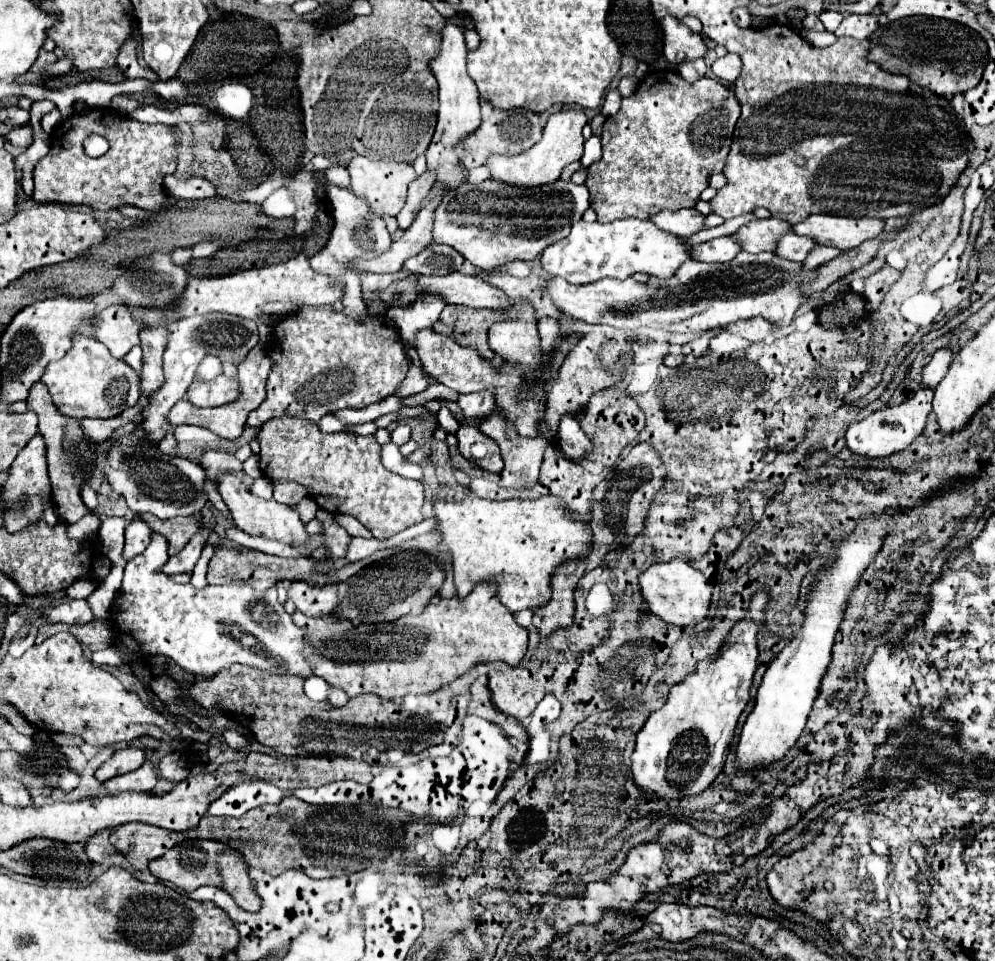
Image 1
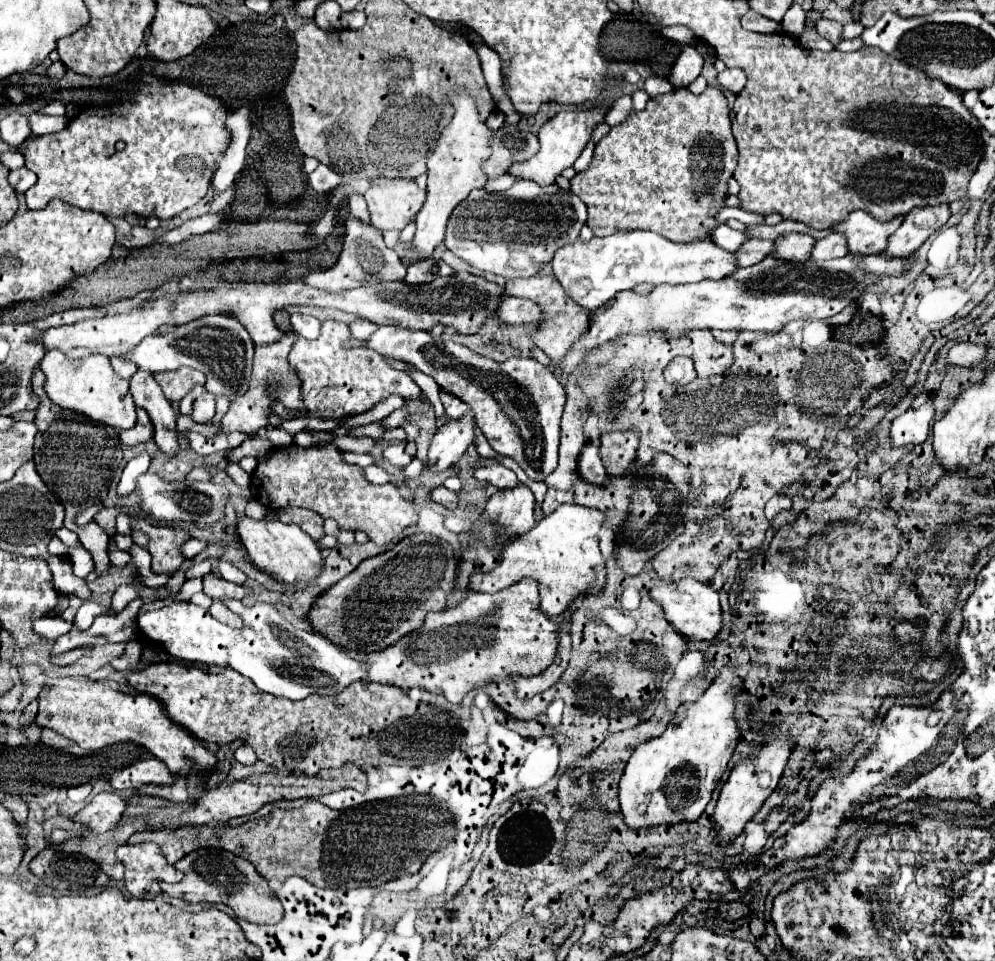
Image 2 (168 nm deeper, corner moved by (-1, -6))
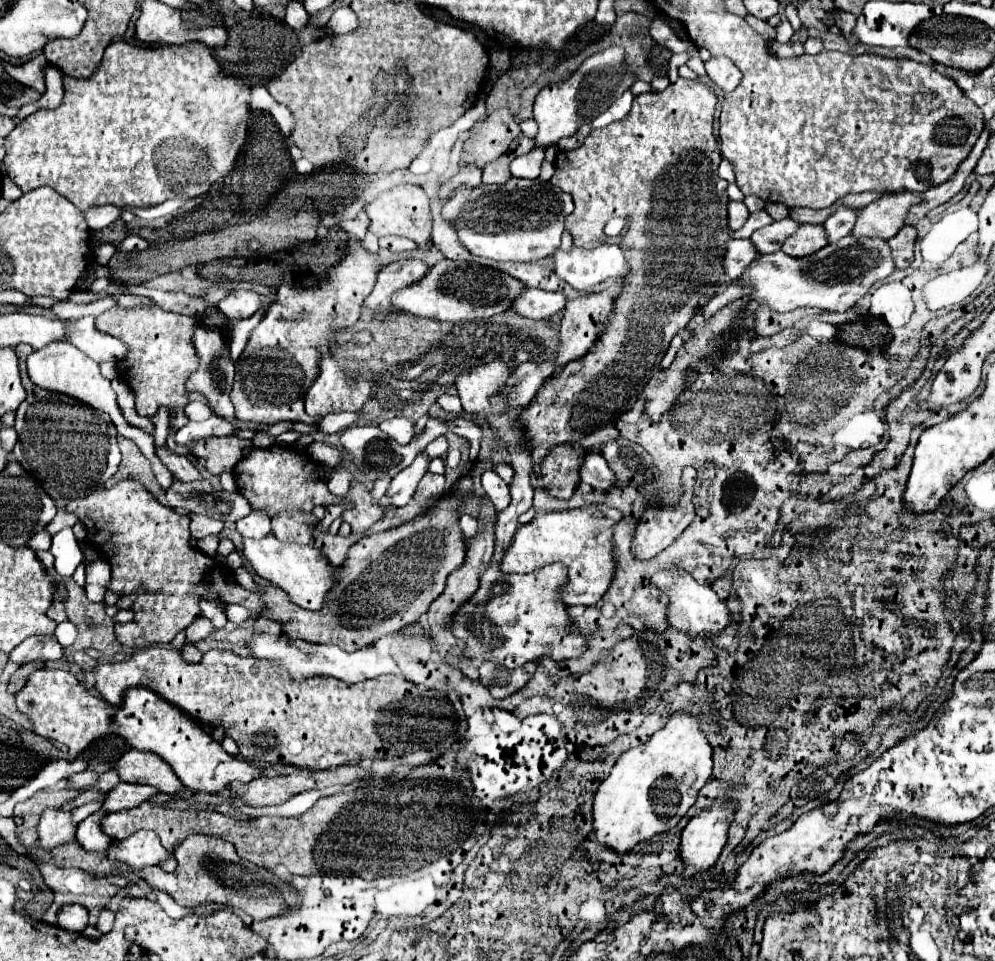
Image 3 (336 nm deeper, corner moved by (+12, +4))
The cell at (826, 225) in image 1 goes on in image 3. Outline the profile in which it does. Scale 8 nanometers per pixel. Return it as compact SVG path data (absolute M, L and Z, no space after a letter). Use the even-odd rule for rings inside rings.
M895 192L859 210L859 222L855 224L855 238L893 238L903 226L909 210L923 202L923 194Z

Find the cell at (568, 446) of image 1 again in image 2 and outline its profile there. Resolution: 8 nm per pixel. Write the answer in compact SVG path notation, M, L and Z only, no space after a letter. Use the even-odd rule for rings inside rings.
M586 442L578 454L578 474L592 484L604 484L606 480L606 470L602 468L598 448L592 442Z

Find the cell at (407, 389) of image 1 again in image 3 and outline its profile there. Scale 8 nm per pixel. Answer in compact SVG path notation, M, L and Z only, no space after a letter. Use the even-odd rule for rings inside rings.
M349 240L347 254L329 272L331 278L325 280L319 288L293 288L293 286L277 288L275 302L269 306L267 314L263 316L259 326L253 330L241 358L237 360L237 366L235 366L235 384L233 384L233 392L231 392L231 402L235 406L235 416L239 420L263 422L263 424L277 424L277 422L313 424L313 422L317 422L317 418L311 418L303 406L305 378L307 378L307 388L311 388L313 380L319 374L321 356L331 354L333 348L339 346L335 332L345 330L357 322L361 304L367 298L367 294L373 290L377 272L379 272L379 256L369 254L365 248L361 248L361 242Z

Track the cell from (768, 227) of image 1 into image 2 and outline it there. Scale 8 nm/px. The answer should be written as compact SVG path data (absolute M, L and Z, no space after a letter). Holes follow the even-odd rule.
M798 232L782 234L774 240L774 250L770 256L780 260L804 262L808 260L808 252L812 252L812 244L814 244L814 238L810 234L798 234Z

